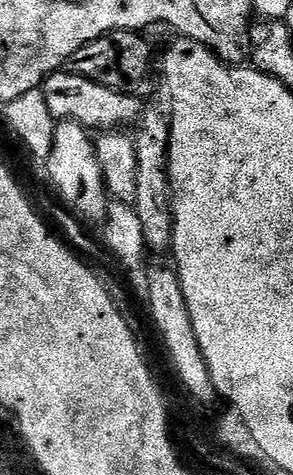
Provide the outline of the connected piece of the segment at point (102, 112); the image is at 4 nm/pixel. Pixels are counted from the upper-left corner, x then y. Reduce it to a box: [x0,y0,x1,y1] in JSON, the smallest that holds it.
[42,70,142,130]

